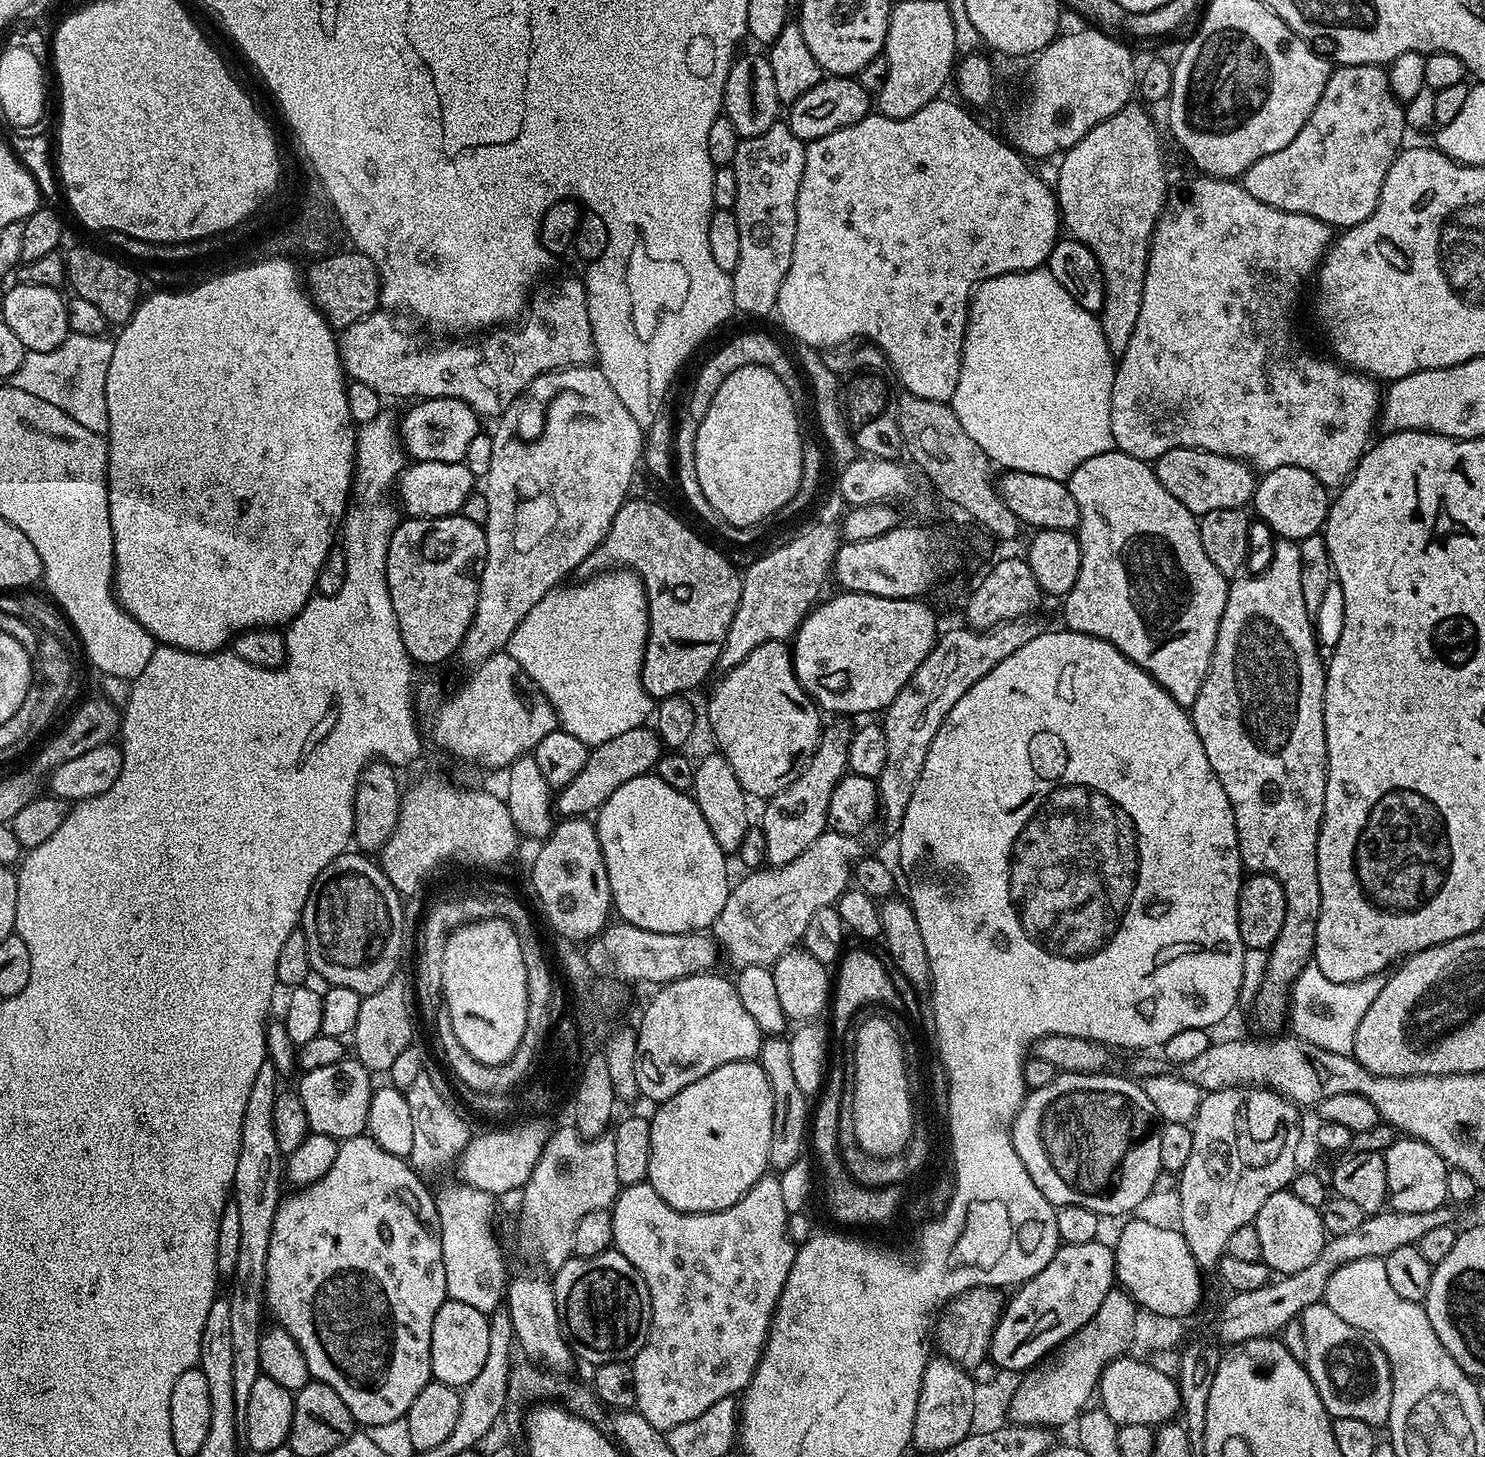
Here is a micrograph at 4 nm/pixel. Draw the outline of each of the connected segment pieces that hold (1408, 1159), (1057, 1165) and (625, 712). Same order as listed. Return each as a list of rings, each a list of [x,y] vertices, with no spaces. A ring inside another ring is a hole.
[[[1398,1138],[1382,1153],[1386,1162],[1386,1186],[1391,1211],[1406,1214],[1426,1214],[1426,1210],[1445,1207],[1446,1178],[1450,1165],[1421,1140]]]
[[[1060,1072],[1050,1082],[1046,1082],[1046,1086],[1031,1089],[1025,1095],[1023,1102],[1020,1103],[1018,1114],[1012,1119],[1012,1145],[1018,1154],[1018,1158],[1022,1158],[1022,1166],[1026,1166],[1026,1174],[1030,1174],[1034,1186],[1038,1186],[1038,1190],[1042,1190],[1042,1194],[1054,1206],[1062,1204],[1066,1206],[1086,1206],[1086,1210],[1094,1210],[1101,1218],[1120,1216],[1123,1212],[1135,1213],[1142,1198],[1146,1198],[1147,1195],[1152,1193],[1155,1179],[1158,1178],[1161,1171],[1156,1138],[1162,1124],[1157,1117],[1154,1102],[1150,1102],[1150,1098],[1144,1092],[1143,1087],[1135,1079],[1129,1078],[1127,1075],[1125,1075],[1126,1077],[1108,1075],[1098,1072],[1094,1074]]]
[[[631,570],[612,571],[616,572],[604,572],[601,576],[586,581],[585,584],[569,583],[567,586],[553,588],[546,594],[546,598],[542,598],[542,602],[538,602],[538,606],[534,606],[534,610],[530,610],[530,614],[526,614],[526,618],[522,618],[518,630],[514,630],[514,634],[508,639],[506,649],[514,658],[514,662],[518,662],[518,666],[522,666],[524,673],[534,681],[541,694],[548,699],[556,714],[559,727],[565,732],[574,734],[574,738],[578,738],[578,742],[589,746],[610,742],[610,738],[618,738],[618,734],[626,734],[626,730],[641,727],[647,721],[644,719],[647,716],[649,719],[654,712],[654,701],[642,684],[644,651],[648,641],[648,595],[644,592],[644,584],[635,572]]]

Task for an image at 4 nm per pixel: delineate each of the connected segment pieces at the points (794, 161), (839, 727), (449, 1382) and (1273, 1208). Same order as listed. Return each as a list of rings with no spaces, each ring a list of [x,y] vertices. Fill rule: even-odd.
[[[777,122],[757,136],[745,136],[738,146],[738,154],[734,154],[730,167],[734,170],[734,178],[738,182],[738,198],[734,202],[731,211],[736,213],[738,218],[738,235],[739,235],[739,253],[738,266],[730,274],[732,277],[732,293],[736,303],[736,312],[742,314],[745,312],[748,316],[772,316],[776,310],[778,302],[778,290],[782,290],[782,278],[786,278],[786,270],[790,270],[790,258],[794,258],[794,230],[798,230],[798,190],[802,186],[802,174],[806,166],[806,154],[804,149],[805,141],[799,140],[795,134],[788,128],[787,123]]]
[[[832,724],[823,729],[820,745],[812,756],[812,761],[790,782],[786,790],[771,797],[764,808],[762,827],[766,834],[767,863],[779,866],[786,862],[794,862],[814,838],[818,838],[829,827],[828,807],[830,794],[834,794],[834,786],[848,772],[848,743],[853,729],[844,724]]]
[[[445,1300],[438,1314],[434,1314],[434,1326],[430,1330],[430,1362],[435,1383],[462,1390],[478,1378],[490,1350],[488,1321],[485,1313],[474,1310],[474,1306],[466,1306],[466,1302]]]
[[[1290,1190],[1270,1194],[1262,1210],[1258,1210],[1254,1223],[1262,1245],[1262,1263],[1273,1273],[1289,1276],[1298,1270],[1306,1270],[1306,1266],[1313,1264],[1314,1258],[1322,1254],[1326,1233],[1320,1209],[1306,1206],[1306,1202],[1294,1198]]]

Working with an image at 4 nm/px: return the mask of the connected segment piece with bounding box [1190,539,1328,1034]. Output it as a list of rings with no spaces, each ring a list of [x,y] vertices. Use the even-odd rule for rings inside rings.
[[[1277,539],[1275,541],[1276,549],[1272,552],[1272,561],[1268,564],[1268,569],[1265,572],[1260,572],[1257,576],[1248,576],[1245,580],[1236,578],[1228,585],[1228,597],[1226,598],[1226,610],[1222,610],[1222,622],[1218,626],[1218,638],[1214,646],[1214,654],[1212,655],[1212,665],[1208,671],[1206,682],[1202,682],[1202,690],[1198,694],[1196,701],[1192,703],[1190,715],[1194,726],[1198,730],[1198,738],[1202,738],[1202,750],[1206,750],[1206,759],[1210,761],[1210,770],[1214,770],[1214,774],[1218,774],[1218,782],[1222,782],[1222,790],[1226,790],[1226,798],[1230,798],[1230,806],[1234,810],[1234,822],[1238,830],[1238,846],[1240,847],[1240,863],[1249,873],[1255,874],[1257,872],[1265,872],[1274,878],[1278,878],[1278,882],[1282,882],[1282,886],[1286,890],[1286,922],[1282,922],[1282,934],[1278,934],[1278,938],[1272,944],[1271,948],[1267,949],[1268,964],[1265,966],[1263,979],[1260,982],[1260,989],[1256,994],[1254,1003],[1254,1011],[1256,1010],[1256,1020],[1265,1028],[1265,1033],[1276,1034],[1281,1031],[1280,1027],[1286,1024],[1286,1013],[1289,1011],[1289,995],[1290,988],[1295,980],[1305,967],[1310,964],[1316,951],[1316,931],[1318,930],[1318,914],[1320,913],[1320,891],[1318,890],[1318,866],[1316,865],[1316,847],[1318,846],[1318,834],[1320,833],[1320,823],[1324,817],[1324,803],[1326,802],[1326,778],[1328,777],[1328,755],[1326,754],[1326,726],[1324,725],[1324,681],[1326,679],[1326,668],[1322,663],[1322,656],[1316,653],[1316,636],[1312,633],[1312,620],[1313,617],[1306,610],[1306,602],[1302,599],[1302,558],[1300,557],[1300,545],[1294,540]]]

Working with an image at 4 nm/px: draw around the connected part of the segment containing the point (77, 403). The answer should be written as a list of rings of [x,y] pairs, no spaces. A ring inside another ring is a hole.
[[[69,334],[54,350],[45,352],[25,351],[22,366],[14,370],[10,378],[12,387],[58,406],[74,422],[86,426],[86,430],[104,434],[108,430],[106,414],[106,370],[110,370],[110,358],[114,343],[107,335],[73,336]]]

